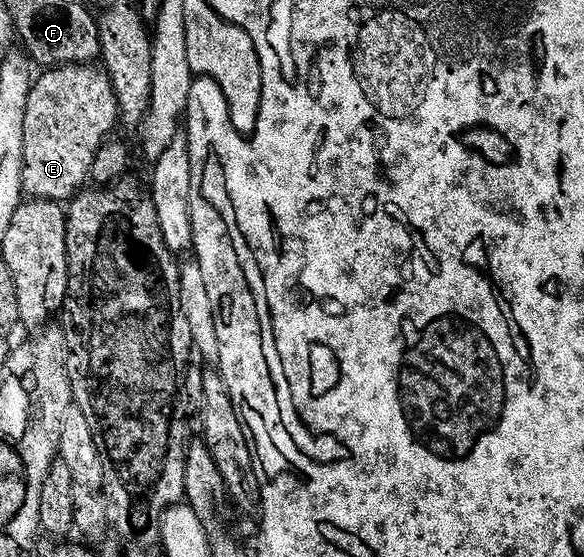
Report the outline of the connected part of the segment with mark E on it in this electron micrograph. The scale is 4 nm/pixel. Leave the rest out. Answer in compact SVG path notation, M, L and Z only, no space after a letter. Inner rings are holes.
M66 64L45 68L30 85L27 108L23 112L21 189L26 195L68 200L86 185L96 150L114 133L113 125L119 122L109 75L95 67Z

